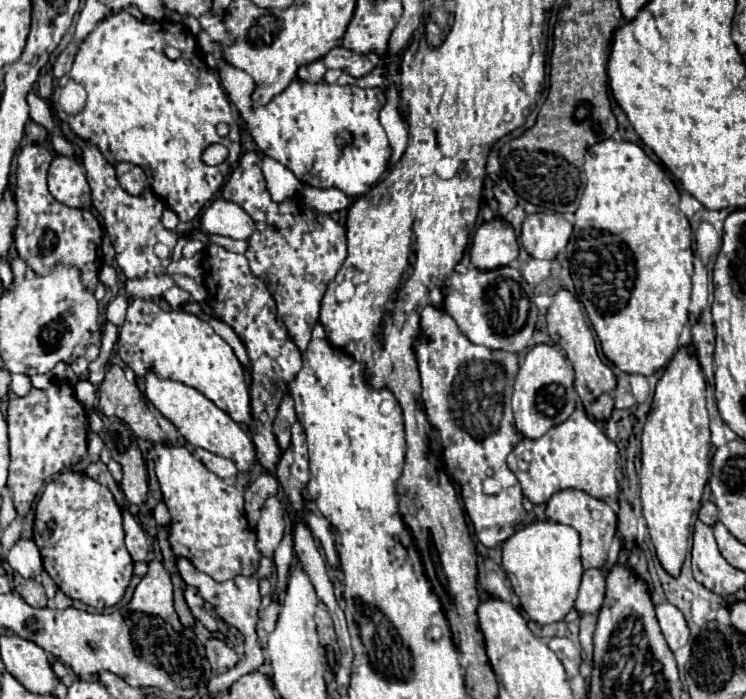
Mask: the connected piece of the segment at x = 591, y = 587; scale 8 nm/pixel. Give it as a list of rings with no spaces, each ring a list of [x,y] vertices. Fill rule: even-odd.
[[[586,570],[576,594],[576,610],[582,614],[598,614],[604,602],[604,578],[598,570]]]

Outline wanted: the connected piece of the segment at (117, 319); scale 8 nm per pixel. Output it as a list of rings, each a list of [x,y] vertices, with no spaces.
[[[116,296],[116,298],[108,304],[104,316],[106,316],[108,322],[120,326],[120,324],[124,322],[124,318],[126,318],[126,298],[124,298],[124,296]]]

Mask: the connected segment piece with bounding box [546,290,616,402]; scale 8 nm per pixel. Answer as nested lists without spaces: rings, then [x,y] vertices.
[[[558,290],[552,296],[552,304],[550,304],[548,314],[546,314],[546,332],[548,332],[550,340],[556,342],[564,350],[566,358],[574,366],[574,372],[576,372],[574,388],[582,400],[594,402],[598,396],[610,392],[616,386],[616,376],[614,376],[612,368],[608,364],[604,364],[604,360],[596,352],[593,331],[576,294],[567,290]]]

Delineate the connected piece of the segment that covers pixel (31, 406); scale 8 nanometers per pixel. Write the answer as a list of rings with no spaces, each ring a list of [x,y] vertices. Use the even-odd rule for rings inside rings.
[[[50,386],[46,390],[30,388],[26,396],[18,398],[10,394],[8,402],[8,444],[10,444],[10,468],[8,488],[16,510],[24,516],[40,490],[42,482],[54,472],[70,470],[80,460],[88,458],[84,410],[72,394],[62,394],[62,388]]]

